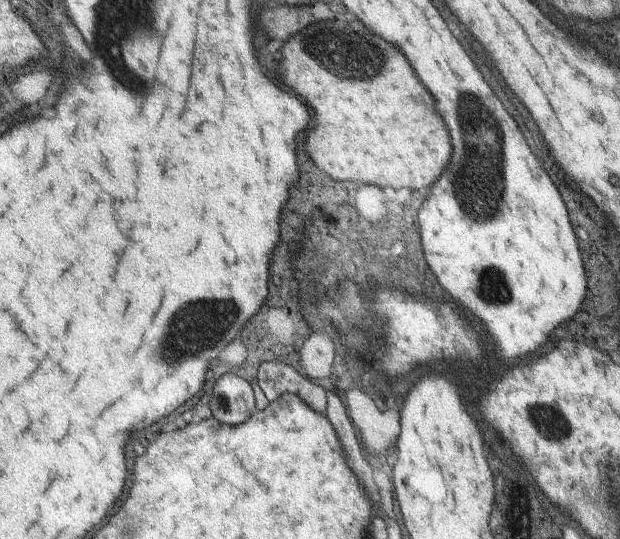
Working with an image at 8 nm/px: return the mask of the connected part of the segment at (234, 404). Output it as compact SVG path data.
M225 374L212 385L213 394L209 406L213 418L223 424L237 426L251 418L255 407L255 395L249 380Z

